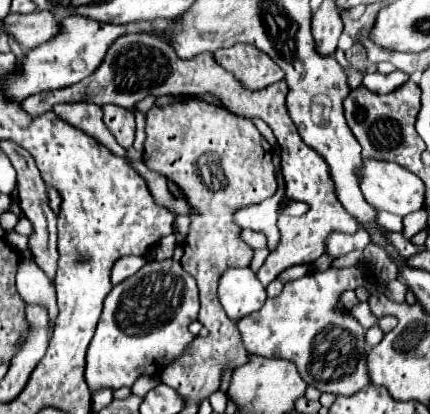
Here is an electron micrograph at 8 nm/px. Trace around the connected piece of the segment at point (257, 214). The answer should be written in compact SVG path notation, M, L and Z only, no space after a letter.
M281 157L275 166L278 188L277 193L271 199L265 199L263 203L251 205L251 207L243 207L235 213L235 221L237 225L247 225L247 227L259 227L259 231L265 231L267 235L267 243L269 243L269 251L275 251L279 245L279 229L277 229L277 205L281 195L285 193L284 179L281 175Z

